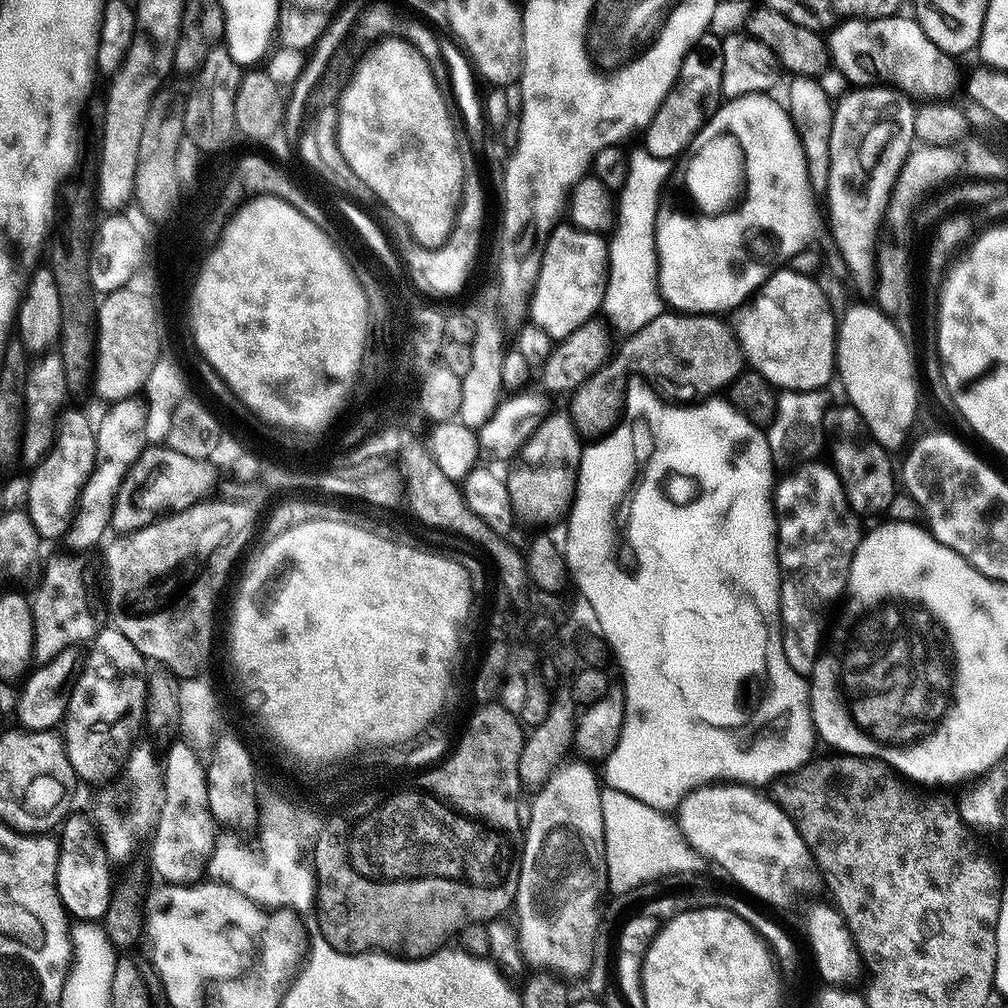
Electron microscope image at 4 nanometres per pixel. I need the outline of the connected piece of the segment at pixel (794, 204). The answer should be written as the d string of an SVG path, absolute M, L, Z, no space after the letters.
M755 92L750 96L740 97L737 100L725 99L720 107L708 117L704 123L704 129L700 131L694 141L695 147L700 147L700 156L689 155L684 164L684 212L680 208L665 207L656 217L656 255L660 257L658 262L658 274L656 282L660 290L661 301L669 309L685 314L728 314L739 309L762 287L765 280L777 271L787 260L792 260L804 247L813 243L818 231L816 224L816 206L814 193L809 186L809 178L806 174L806 158L802 154L802 142L794 130L792 120L788 116L787 107L776 100L771 100L771 95Z

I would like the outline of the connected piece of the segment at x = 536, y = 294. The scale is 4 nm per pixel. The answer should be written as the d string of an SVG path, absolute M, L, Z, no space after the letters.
M561 223L548 236L536 286L530 293L531 323L546 330L553 342L565 340L601 311L606 289L608 240L599 232L584 232L571 223Z

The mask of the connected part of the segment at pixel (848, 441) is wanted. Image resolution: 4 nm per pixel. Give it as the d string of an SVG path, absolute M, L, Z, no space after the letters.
M844 402L837 408L836 405L829 407L824 416L824 431L830 437L830 452L832 448L830 464L842 482L849 508L861 518L886 511L896 496L896 488L898 492L898 476L894 464L892 468L893 457L868 432L862 414Z

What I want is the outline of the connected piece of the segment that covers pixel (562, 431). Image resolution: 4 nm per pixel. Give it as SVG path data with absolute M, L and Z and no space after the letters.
M562 410L549 411L543 422L530 434L526 446L522 446L516 472L506 476L509 498L515 515L522 521L533 520L536 524L552 524L555 520L563 521L572 511L572 499L576 497L576 479L580 473L580 453L582 451L582 436L576 431L575 424L569 413Z

